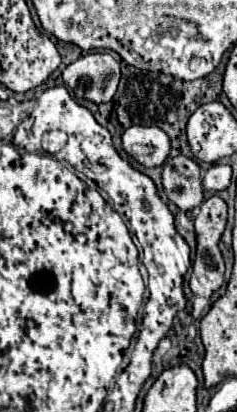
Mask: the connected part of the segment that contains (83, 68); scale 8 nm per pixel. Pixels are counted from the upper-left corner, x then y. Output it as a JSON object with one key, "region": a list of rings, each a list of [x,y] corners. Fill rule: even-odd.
{"region":[[[107,52],[85,54],[63,70],[63,80],[79,100],[103,104],[117,92],[119,62]]]}

